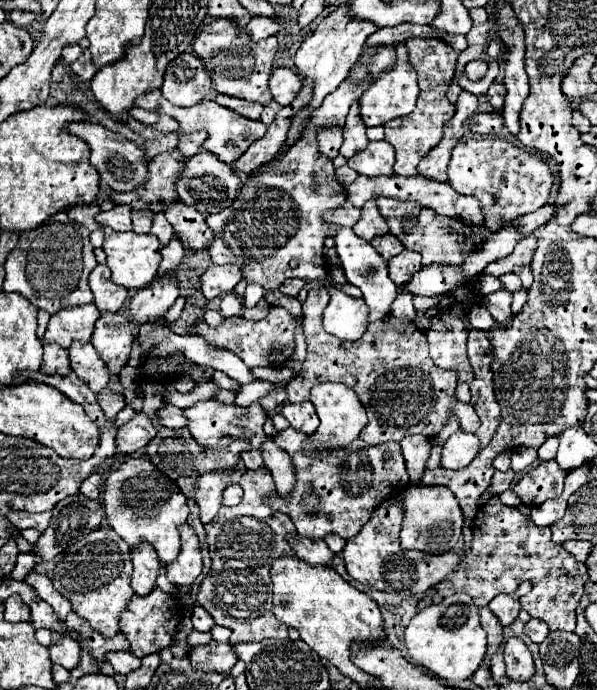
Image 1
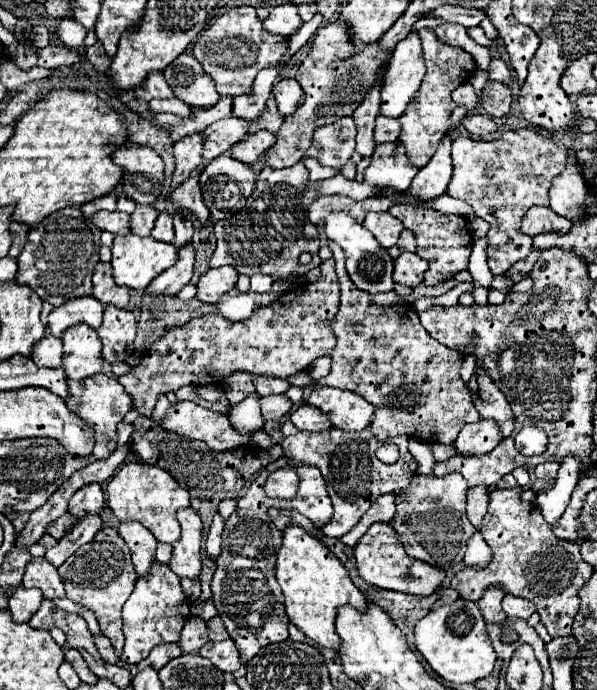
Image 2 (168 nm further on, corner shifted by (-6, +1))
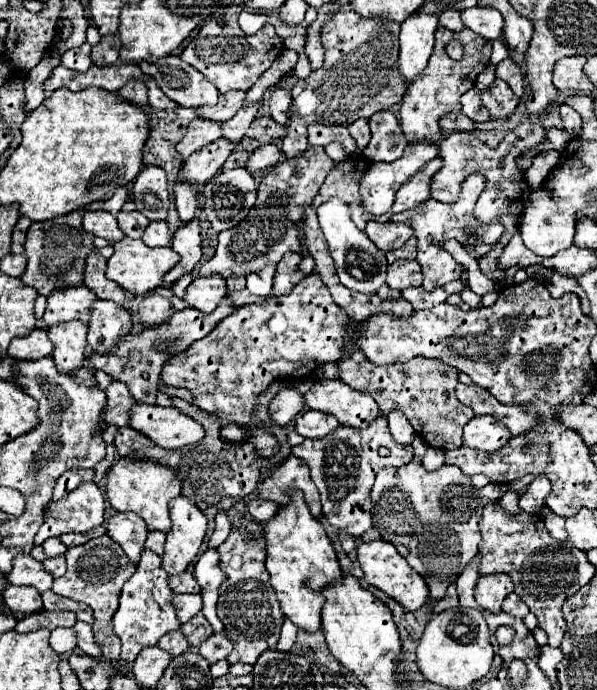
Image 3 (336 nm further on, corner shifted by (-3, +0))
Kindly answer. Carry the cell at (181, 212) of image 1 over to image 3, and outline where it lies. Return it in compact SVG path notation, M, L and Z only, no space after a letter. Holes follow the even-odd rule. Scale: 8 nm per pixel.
M219 138L207 144L205 148L201 148L199 152L193 152L185 160L179 180L187 180L189 184L207 184L207 180L221 170L221 166L229 158L229 154L237 148L237 144L239 142Z

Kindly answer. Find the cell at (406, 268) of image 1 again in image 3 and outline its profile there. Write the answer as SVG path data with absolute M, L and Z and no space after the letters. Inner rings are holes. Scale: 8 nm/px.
M395 260L387 272L387 284L395 290L405 290L409 286L421 286L423 274L417 260Z

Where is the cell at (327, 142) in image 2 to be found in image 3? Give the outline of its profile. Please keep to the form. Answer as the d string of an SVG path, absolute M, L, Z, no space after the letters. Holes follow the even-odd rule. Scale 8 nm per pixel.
M311 146L305 156L295 156L271 168L257 190L255 208L251 208L249 216L239 226L219 234L217 252L207 264L201 266L199 276L249 276L251 272L259 272L269 262L277 264L285 252L301 252L303 244L299 240L299 220L303 220L305 208L311 204L331 168L333 160L321 146Z

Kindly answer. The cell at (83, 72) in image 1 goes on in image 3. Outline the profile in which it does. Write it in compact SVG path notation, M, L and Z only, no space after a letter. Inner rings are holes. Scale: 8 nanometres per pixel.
M109 34L109 36L103 36L97 46L93 46L91 60L93 60L93 64L99 64L99 66L115 64L119 60L119 52L121 52L119 36L117 34Z

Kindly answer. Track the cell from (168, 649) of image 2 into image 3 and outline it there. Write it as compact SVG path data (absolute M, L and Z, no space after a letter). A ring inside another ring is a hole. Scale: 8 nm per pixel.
M177 628L177 630L173 630L173 632L167 632L167 634L159 640L157 646L163 648L163 650L167 650L167 652L171 652L173 656L185 654L185 652L189 650L189 642L187 642L187 638L183 636L181 628Z

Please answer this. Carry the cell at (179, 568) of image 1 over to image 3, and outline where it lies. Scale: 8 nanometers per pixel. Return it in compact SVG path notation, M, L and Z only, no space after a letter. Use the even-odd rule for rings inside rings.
M183 494L171 500L169 512L171 512L173 526L165 538L163 570L167 574L181 574L197 556L203 544L203 538L207 534L209 520Z

